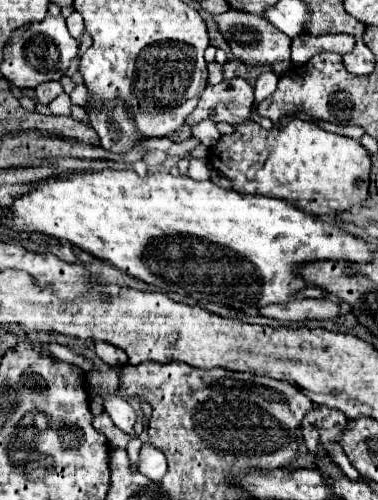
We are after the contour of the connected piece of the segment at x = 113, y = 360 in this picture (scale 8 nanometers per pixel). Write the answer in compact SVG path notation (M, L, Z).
M97 342L95 344L95 352L97 356L109 364L109 366L125 366L129 362L127 354L121 348L115 348L113 344L105 344L105 342Z

